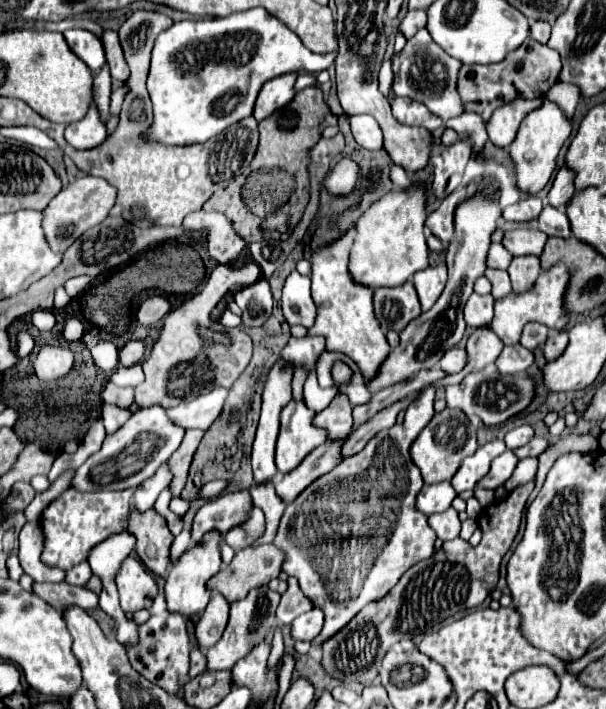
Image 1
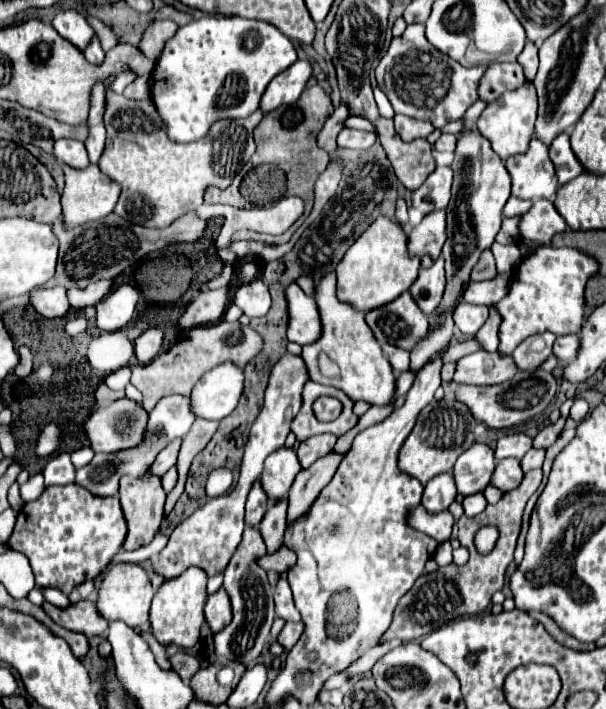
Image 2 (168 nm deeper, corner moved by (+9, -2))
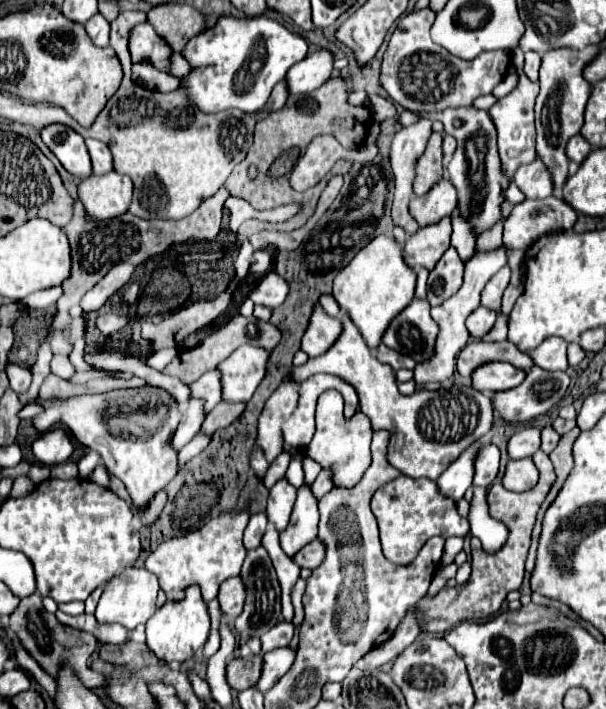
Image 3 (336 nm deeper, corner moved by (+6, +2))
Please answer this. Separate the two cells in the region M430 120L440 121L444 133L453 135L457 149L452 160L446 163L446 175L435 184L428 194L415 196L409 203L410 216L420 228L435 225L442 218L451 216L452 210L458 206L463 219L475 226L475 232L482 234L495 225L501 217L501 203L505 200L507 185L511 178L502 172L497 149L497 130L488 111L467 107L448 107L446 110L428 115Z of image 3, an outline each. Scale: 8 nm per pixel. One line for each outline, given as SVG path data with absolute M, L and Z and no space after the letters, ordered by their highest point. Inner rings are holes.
M448 107L446 110L428 115L430 120L440 121L444 133L453 135L457 149L452 160L446 163L446 175L457 189L457 206L463 219L475 226L475 232L482 234L495 225L501 217L501 203L505 200L507 185L511 178L502 172L499 152L497 149L497 130L488 111L467 107Z
M445 175L428 194L415 196L410 201L410 216L420 228L435 225L442 218L451 216L452 210L457 207L457 199L457 189Z

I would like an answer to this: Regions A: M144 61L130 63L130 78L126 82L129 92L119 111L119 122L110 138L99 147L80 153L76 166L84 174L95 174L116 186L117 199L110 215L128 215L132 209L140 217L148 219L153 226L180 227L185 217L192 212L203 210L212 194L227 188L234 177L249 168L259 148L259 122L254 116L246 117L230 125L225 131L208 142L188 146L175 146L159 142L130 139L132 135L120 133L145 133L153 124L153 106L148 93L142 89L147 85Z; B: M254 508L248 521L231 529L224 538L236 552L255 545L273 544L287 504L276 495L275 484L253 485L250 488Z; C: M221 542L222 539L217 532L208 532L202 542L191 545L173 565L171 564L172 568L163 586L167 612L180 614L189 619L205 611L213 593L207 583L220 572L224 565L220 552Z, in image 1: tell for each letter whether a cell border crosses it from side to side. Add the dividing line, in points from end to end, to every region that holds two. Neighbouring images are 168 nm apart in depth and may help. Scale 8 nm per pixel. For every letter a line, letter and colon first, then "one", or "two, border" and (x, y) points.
A: one
B: two, border (255, 507), (258, 507), (263, 512), (265, 528), (262, 536), (254, 544)
C: one

